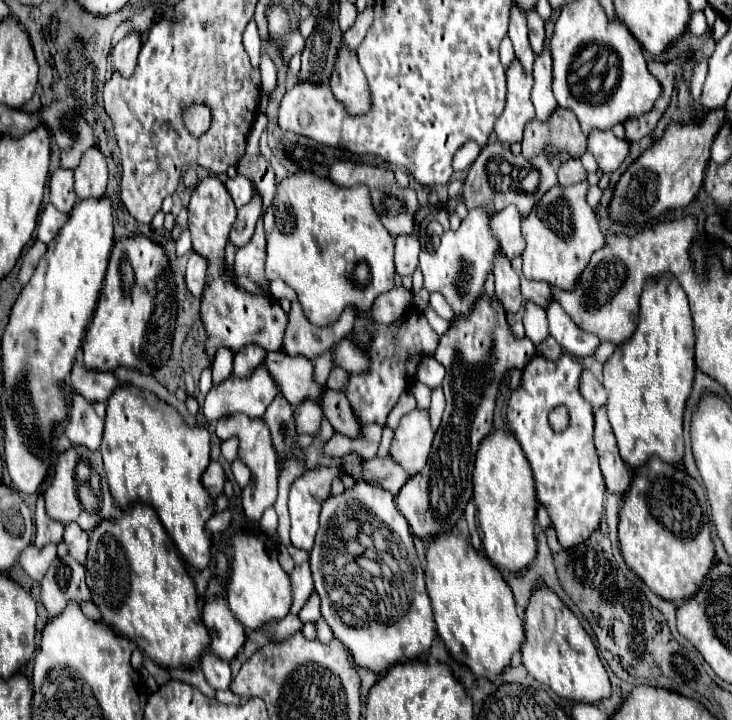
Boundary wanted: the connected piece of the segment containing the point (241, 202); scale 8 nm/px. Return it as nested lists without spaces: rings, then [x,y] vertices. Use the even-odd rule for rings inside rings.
[[[244,175],[228,179],[226,181],[226,189],[228,189],[228,193],[234,199],[234,203],[236,203],[238,209],[244,207],[252,199],[252,185],[250,185],[250,181]]]

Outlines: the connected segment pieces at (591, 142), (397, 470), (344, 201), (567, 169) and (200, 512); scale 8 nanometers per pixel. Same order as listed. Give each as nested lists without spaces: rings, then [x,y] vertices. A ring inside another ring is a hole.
[[[594,129],[588,135],[588,151],[594,155],[598,167],[604,173],[612,173],[624,163],[628,155],[628,147],[630,147],[628,141],[614,137],[612,131]]]
[[[374,457],[364,461],[364,475],[368,475],[368,479],[380,479],[382,487],[386,487],[394,495],[410,479],[410,473],[406,473],[402,465],[392,461],[392,457]]]
[[[302,171],[302,173],[294,173],[290,177],[286,177],[284,181],[278,183],[278,189],[276,189],[276,197],[274,197],[274,203],[266,209],[264,213],[264,233],[266,233],[266,277],[268,281],[276,281],[276,279],[282,279],[286,281],[298,295],[298,301],[306,313],[306,317],[314,323],[314,325],[330,325],[332,321],[338,321],[344,307],[348,305],[356,305],[360,313],[366,313],[370,311],[372,303],[376,297],[380,297],[382,293],[388,293],[392,287],[394,287],[394,239],[392,235],[386,231],[386,227],[382,225],[380,217],[376,215],[376,211],[372,209],[372,199],[370,199],[370,189],[366,185],[358,185],[358,187],[340,187],[336,185],[332,179],[326,179],[326,177],[318,177],[310,171]]]
[[[568,159],[558,169],[558,181],[560,181],[562,189],[566,189],[570,185],[576,185],[576,183],[580,183],[584,179],[586,179],[586,169],[582,167],[580,159]]]
[[[122,383],[114,389],[106,401],[106,419],[104,419],[104,439],[102,439],[102,459],[106,479],[112,491],[114,501],[120,507],[126,507],[132,501],[142,501],[150,505],[168,535],[174,539],[182,557],[196,569],[204,569],[210,563],[210,537],[204,531],[206,521],[212,517],[214,499],[208,497],[206,489],[200,485],[202,473],[210,463],[210,437],[202,427],[188,427],[184,421],[166,421],[166,405],[150,391],[142,391],[130,383]]]

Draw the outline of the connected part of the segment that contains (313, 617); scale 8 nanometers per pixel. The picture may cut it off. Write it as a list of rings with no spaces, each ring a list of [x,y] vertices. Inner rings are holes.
[[[312,593],[312,597],[306,601],[306,605],[298,613],[300,621],[302,623],[316,623],[321,617],[320,605],[320,597],[316,593]]]

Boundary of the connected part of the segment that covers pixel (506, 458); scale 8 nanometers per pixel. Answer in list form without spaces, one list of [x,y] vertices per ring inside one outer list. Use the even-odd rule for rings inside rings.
[[[498,429],[480,443],[474,465],[474,503],[486,557],[500,569],[518,573],[536,557],[536,489],[532,469],[514,433]]]

